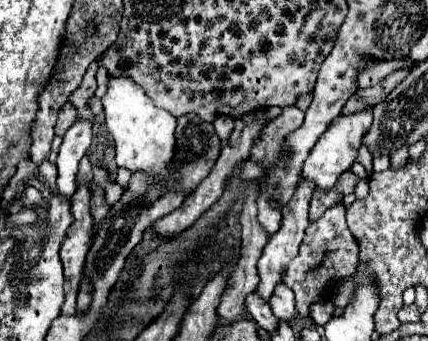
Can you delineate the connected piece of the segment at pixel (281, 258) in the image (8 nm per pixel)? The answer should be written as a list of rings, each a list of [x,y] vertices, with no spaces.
[[[299,181],[289,205],[283,207],[283,219],[281,219],[281,227],[279,231],[267,241],[265,249],[263,249],[263,255],[259,257],[259,263],[257,263],[257,271],[259,271],[259,285],[255,289],[255,293],[261,297],[261,299],[271,299],[273,295],[273,289],[283,283],[283,277],[285,277],[285,267],[287,263],[297,257],[299,253],[299,245],[303,241],[303,235],[305,235],[305,229],[309,225],[307,221],[307,215],[309,215],[309,201],[311,201],[311,195],[313,195],[315,187],[313,183],[307,183],[307,181]]]

